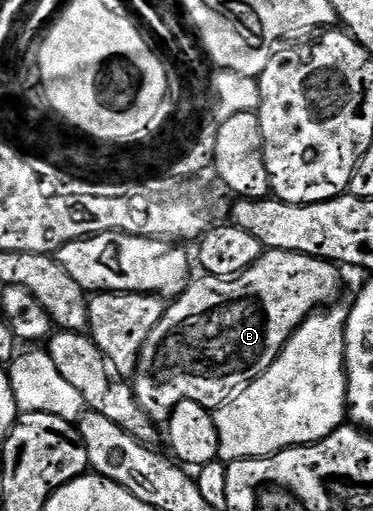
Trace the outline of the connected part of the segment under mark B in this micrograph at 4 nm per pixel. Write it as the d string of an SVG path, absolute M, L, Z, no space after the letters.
M265 250L264 255L250 268L246 268L246 272L242 272L237 278L209 278L207 276L200 276L197 282L196 279L189 281L188 287L181 292L179 298L175 299L175 301L165 309L162 320L158 320L154 332L150 332L150 336L144 342L144 347L140 353L140 363L137 364L135 375L130 382L133 392L136 394L138 404L156 424L167 423L168 416L172 413L173 408L183 402L202 404L209 408L223 406L229 398L239 394L245 386L250 385L258 376L262 376L262 372L266 372L266 368L270 368L270 364L274 364L274 360L280 354L281 350L283 350L284 345L291 340L292 333L295 332L311 314L317 313L321 308L327 307L339 299L336 298L340 294L339 272L341 273L335 262L327 262L321 258L306 256L298 252Z

